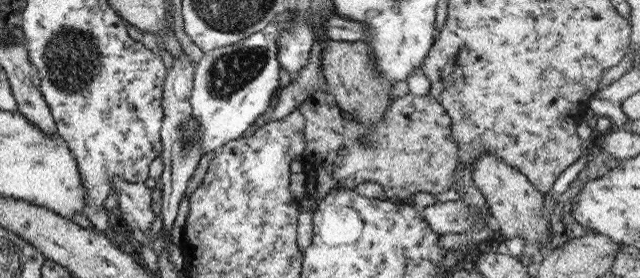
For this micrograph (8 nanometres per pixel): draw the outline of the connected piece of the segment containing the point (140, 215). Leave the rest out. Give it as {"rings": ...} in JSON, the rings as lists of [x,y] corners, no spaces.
{"rings":[[[119,177],[111,179],[110,191],[118,195],[118,209],[122,213],[122,219],[131,230],[138,230],[142,234],[148,234],[148,227],[154,221],[154,212],[150,210],[152,195],[151,189],[142,183],[130,183]]]}

